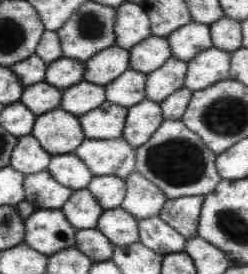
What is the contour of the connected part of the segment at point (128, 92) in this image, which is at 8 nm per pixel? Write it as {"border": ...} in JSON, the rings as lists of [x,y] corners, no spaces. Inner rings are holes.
{"border":[[[128,68],[103,86],[105,101],[128,109],[144,99],[144,82],[143,73]]]}

